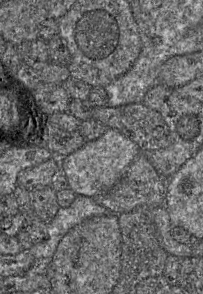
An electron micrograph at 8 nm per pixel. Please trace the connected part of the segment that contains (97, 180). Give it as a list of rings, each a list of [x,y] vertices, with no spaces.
[[[107,128],[105,133],[96,140],[86,141],[80,149],[59,158],[60,172],[65,175],[69,188],[76,195],[97,198],[121,180],[140,152],[137,144],[131,139],[115,129]]]

